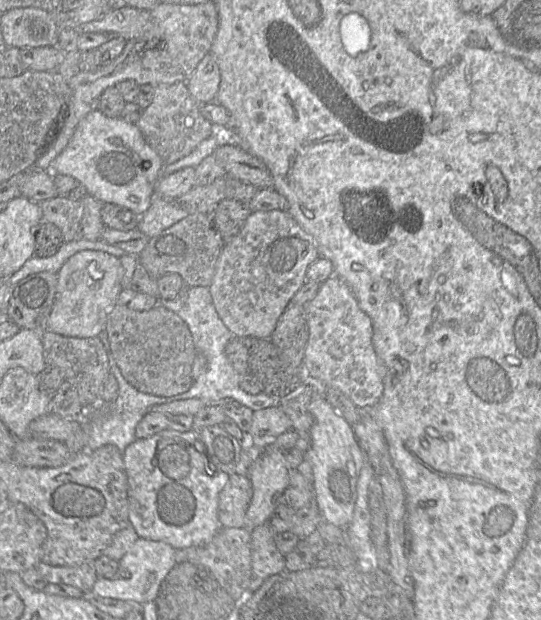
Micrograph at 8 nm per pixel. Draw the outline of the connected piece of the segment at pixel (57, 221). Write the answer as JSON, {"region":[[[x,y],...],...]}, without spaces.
{"region":[[[56,196],[40,203],[42,221],[57,226],[65,243],[81,239],[81,200]]]}

